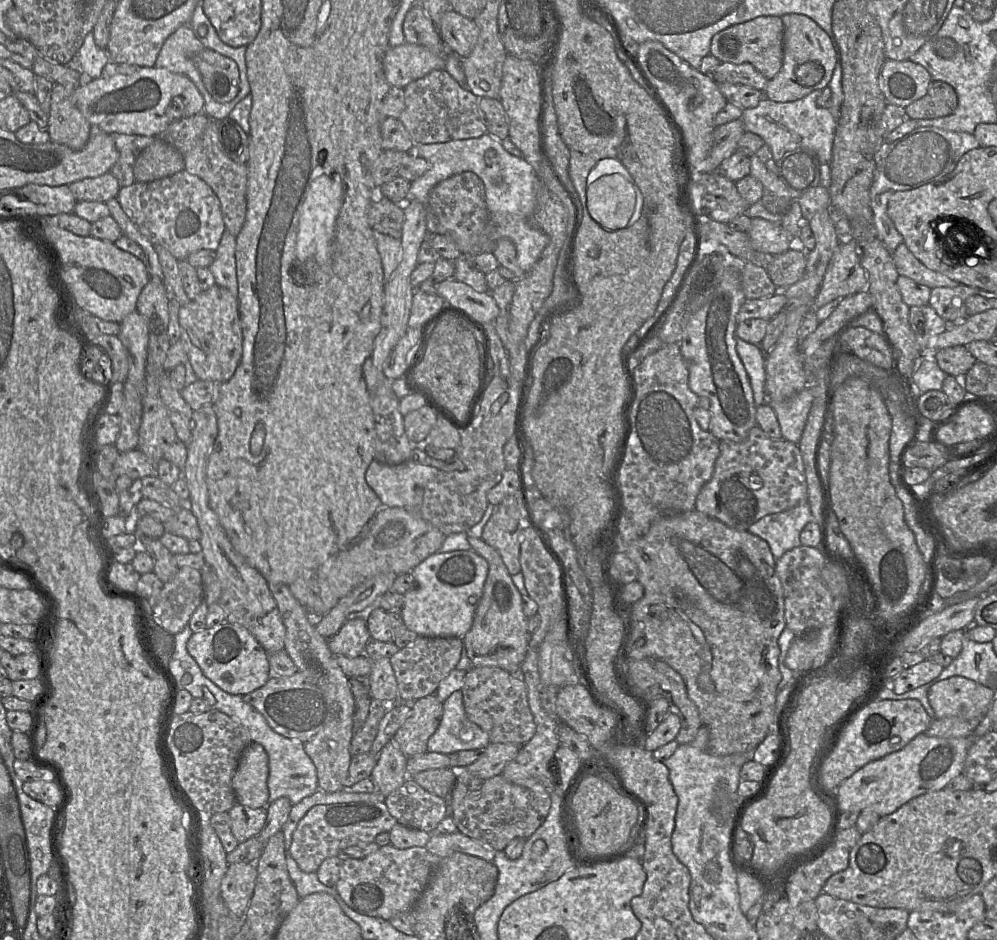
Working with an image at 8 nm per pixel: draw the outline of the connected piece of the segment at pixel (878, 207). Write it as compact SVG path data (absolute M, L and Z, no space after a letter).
M917 127L892 143L884 143L876 152L876 172L870 188L870 202L877 237L893 252L903 238L888 216L888 200L899 191L912 190L943 178L950 173L960 158L980 147L973 134L946 131L936 127Z

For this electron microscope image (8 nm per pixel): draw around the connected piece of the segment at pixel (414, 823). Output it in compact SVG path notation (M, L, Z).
M412 777L406 780L385 798L390 814L398 823L428 833L436 831L436 826L446 817L446 802L421 787Z

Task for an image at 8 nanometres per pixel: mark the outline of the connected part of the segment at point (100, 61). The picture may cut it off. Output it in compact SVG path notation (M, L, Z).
M90 32L86 35L77 54L64 65L79 73L86 73L93 80L102 77L103 68L108 61L106 49L97 46L93 32Z

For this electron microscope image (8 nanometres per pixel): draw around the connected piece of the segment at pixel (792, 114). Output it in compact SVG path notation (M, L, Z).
M814 90L799 100L784 103L761 99L756 107L742 110L741 120L744 132L758 135L770 148L774 162L797 148L814 151L819 162L820 185L827 189L831 185L832 147L837 121L829 109L816 105L821 92Z

